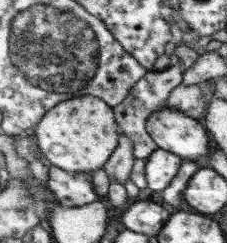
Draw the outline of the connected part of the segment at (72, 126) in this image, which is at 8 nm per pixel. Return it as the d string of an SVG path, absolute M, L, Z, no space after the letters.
M95 96L68 99L45 115L31 134L39 141L41 151L47 159L69 173L91 175L98 169L105 169L113 152L120 145L120 125L116 112L104 99Z

